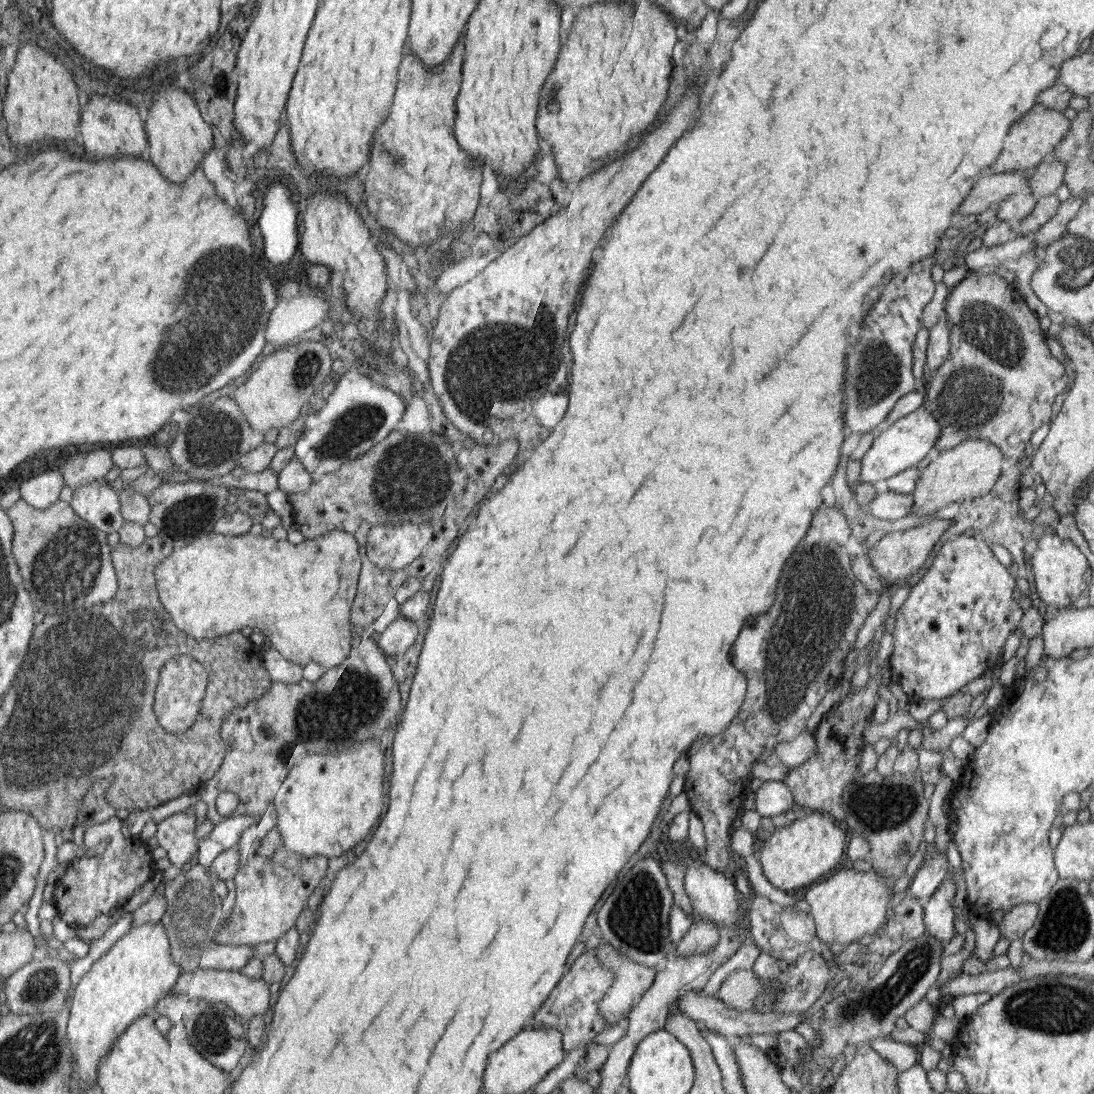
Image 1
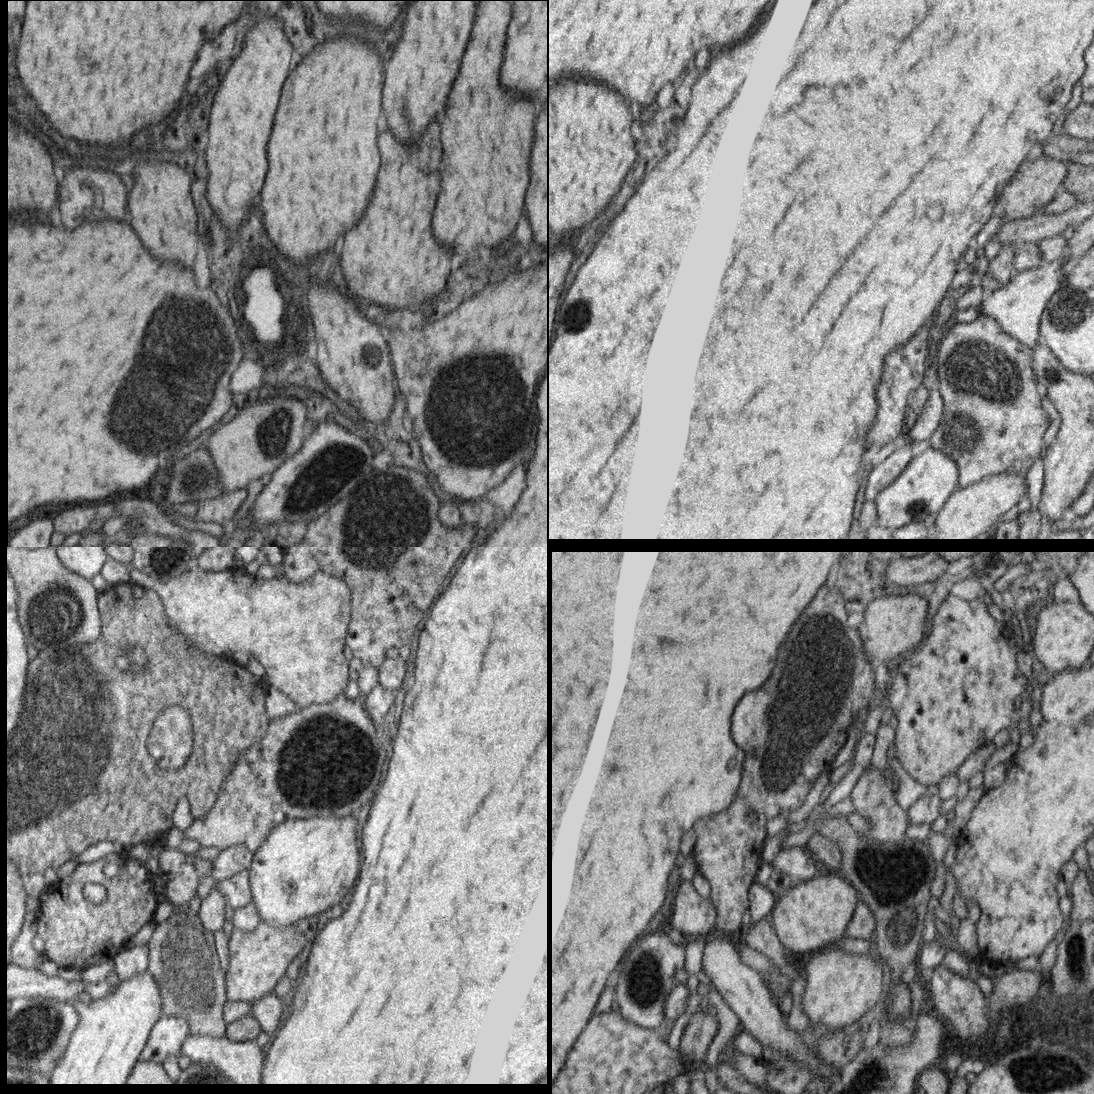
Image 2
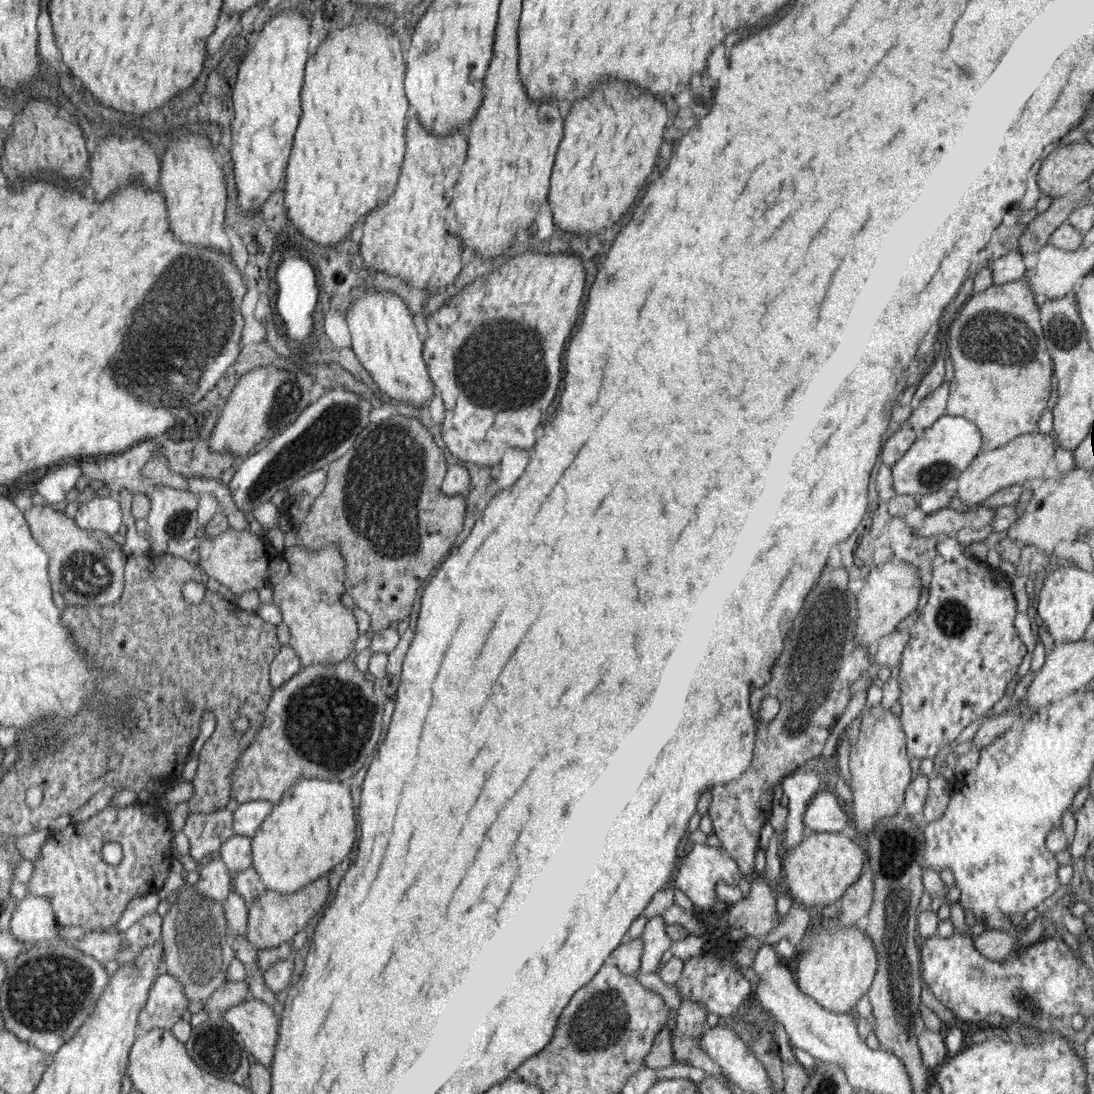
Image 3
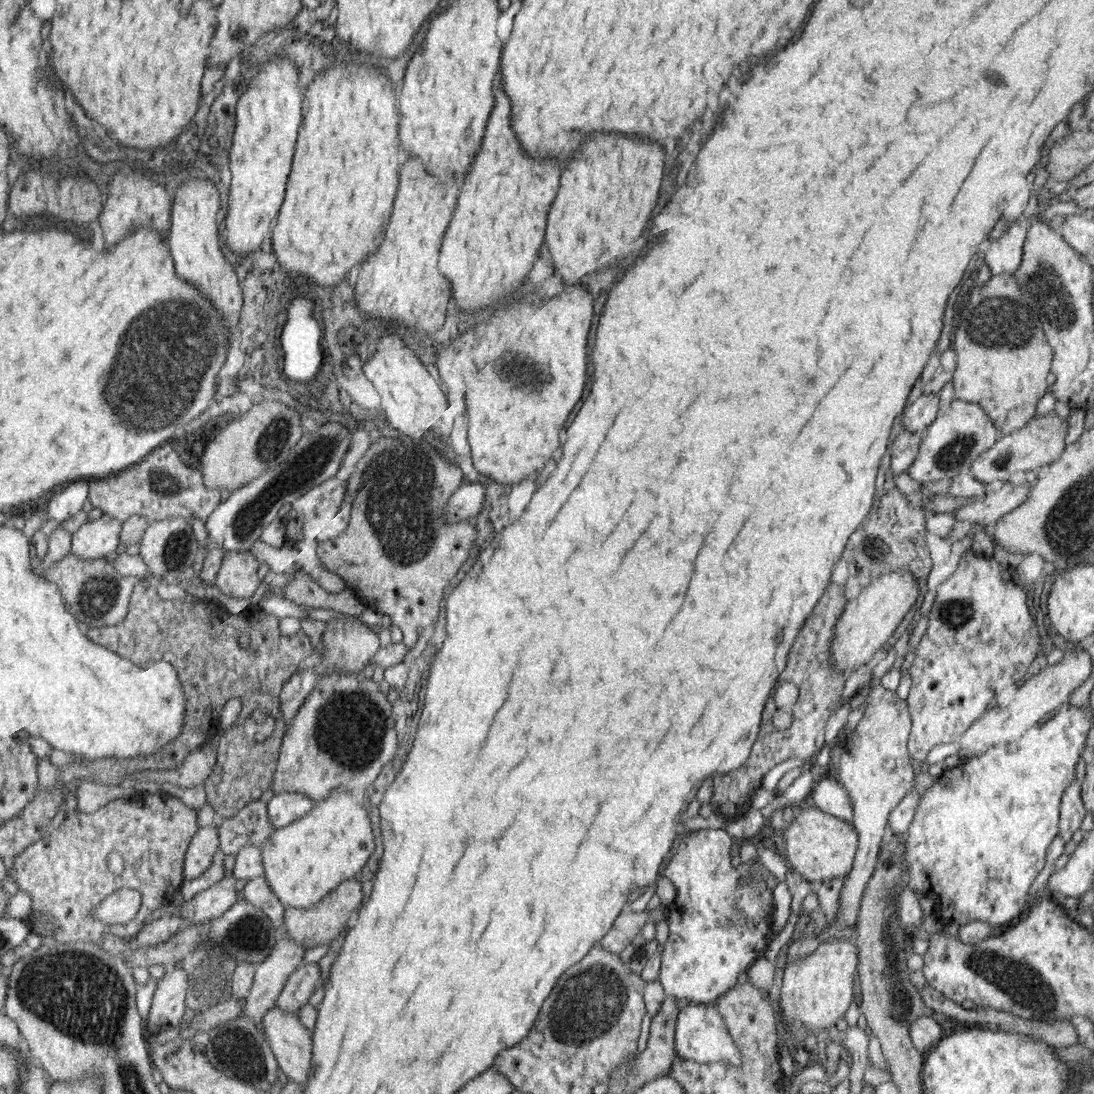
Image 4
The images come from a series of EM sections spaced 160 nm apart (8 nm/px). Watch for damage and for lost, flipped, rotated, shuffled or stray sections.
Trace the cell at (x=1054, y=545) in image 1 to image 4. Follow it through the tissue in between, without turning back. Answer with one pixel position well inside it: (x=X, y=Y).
(x=1075, y=606)

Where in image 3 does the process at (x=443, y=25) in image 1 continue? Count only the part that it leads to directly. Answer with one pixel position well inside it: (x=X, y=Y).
(x=452, y=53)

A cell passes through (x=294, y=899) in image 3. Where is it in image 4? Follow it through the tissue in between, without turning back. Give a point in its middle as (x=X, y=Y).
(x=321, y=925)

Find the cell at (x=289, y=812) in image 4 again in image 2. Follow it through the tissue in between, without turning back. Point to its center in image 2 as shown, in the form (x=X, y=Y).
(x=232, y=861)

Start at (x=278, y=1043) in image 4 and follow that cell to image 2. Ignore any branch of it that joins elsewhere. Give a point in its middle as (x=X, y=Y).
(x=243, y=1062)

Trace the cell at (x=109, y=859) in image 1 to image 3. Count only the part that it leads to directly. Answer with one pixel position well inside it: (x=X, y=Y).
(x=86, y=893)

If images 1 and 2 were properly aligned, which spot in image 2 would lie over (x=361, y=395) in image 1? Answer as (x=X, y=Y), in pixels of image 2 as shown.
(x=342, y=431)

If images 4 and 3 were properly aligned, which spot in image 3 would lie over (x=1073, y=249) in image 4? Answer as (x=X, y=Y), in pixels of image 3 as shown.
(x=1078, y=263)

